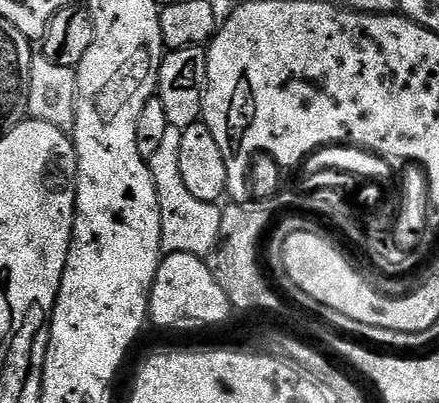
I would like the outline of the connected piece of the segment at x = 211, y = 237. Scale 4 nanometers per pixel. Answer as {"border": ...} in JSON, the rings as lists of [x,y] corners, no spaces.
{"border":[[[167,127],[165,139],[149,161],[161,210],[161,249],[164,253],[193,254],[207,258],[219,247],[223,208],[219,204],[201,202],[201,198],[197,198],[185,186],[181,178],[182,133],[182,128]]]}

